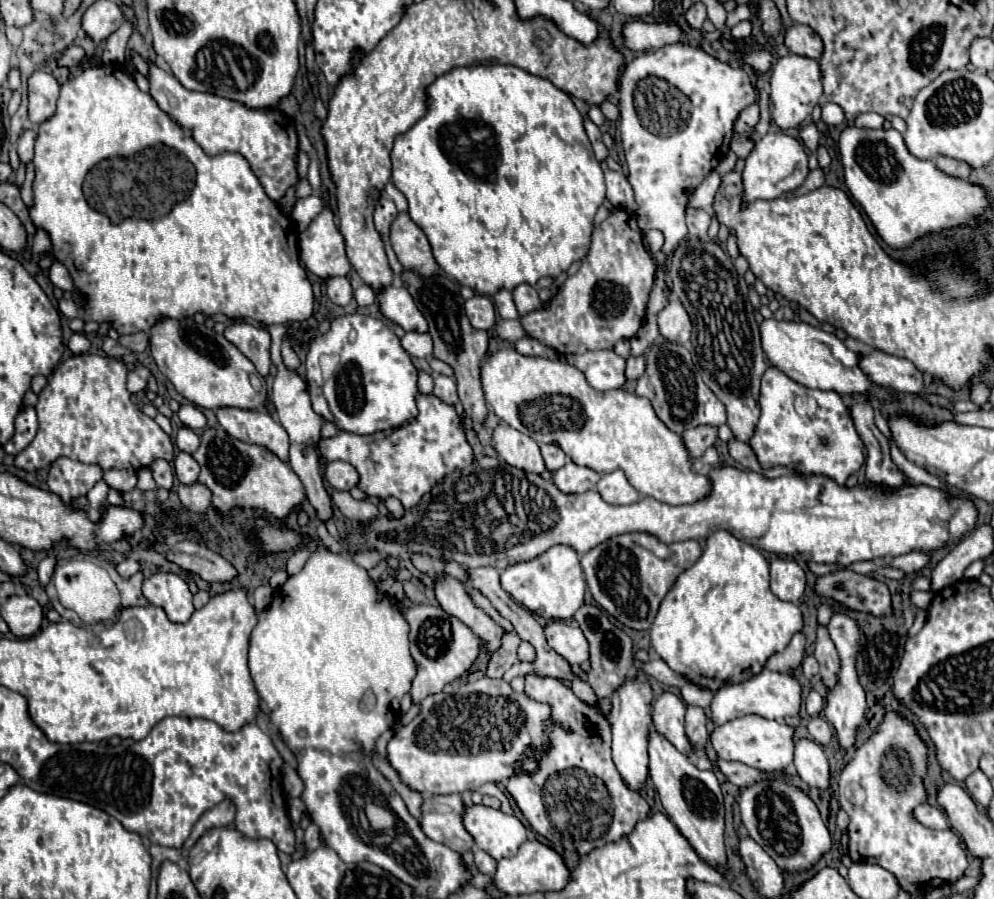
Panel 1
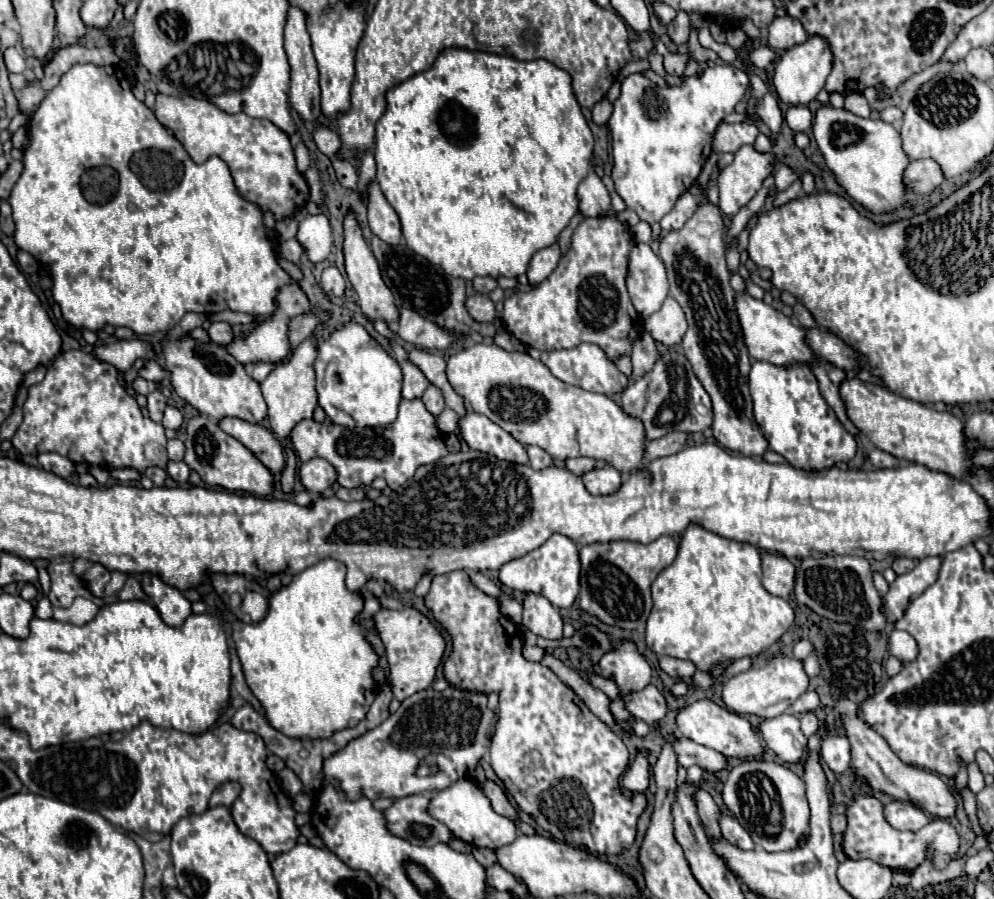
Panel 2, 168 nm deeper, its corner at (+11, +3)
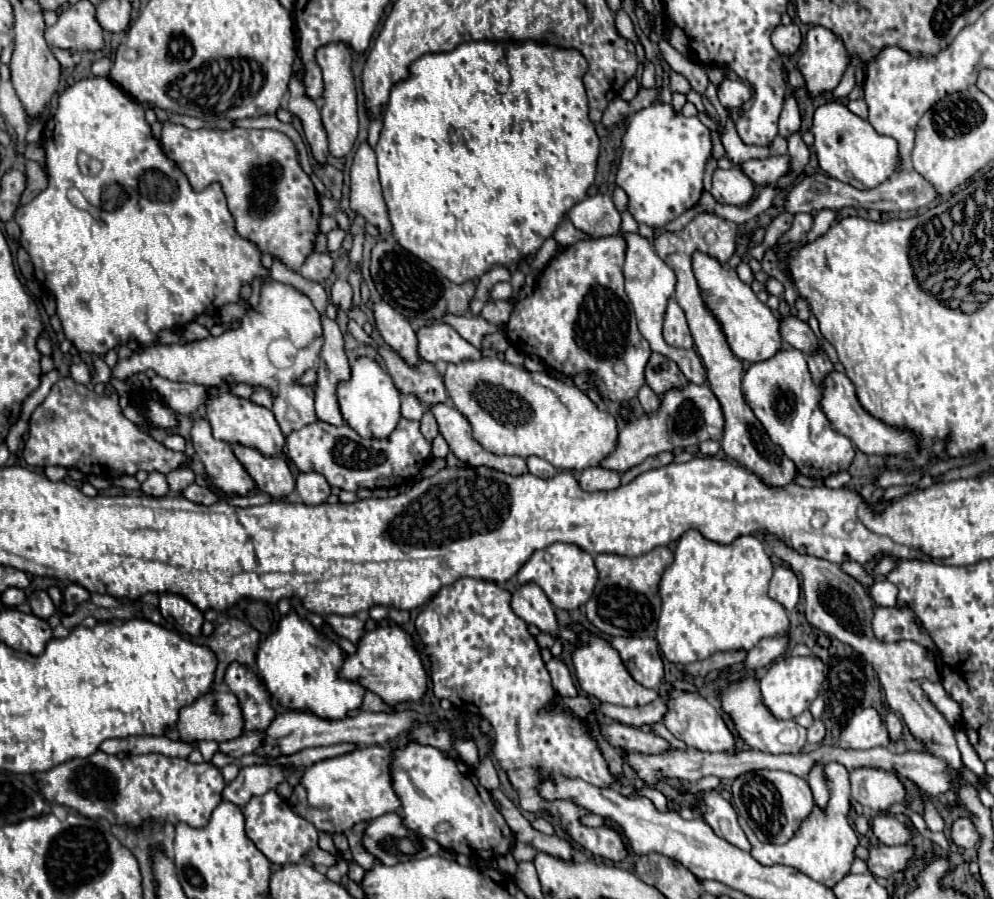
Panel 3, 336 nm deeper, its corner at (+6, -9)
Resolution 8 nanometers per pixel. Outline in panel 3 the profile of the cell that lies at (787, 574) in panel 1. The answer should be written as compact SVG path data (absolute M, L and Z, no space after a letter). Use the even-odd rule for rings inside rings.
M775 566L769 586L769 596L779 604L783 604L787 612L791 612L799 602L799 594L801 594L801 586L793 570L789 566Z

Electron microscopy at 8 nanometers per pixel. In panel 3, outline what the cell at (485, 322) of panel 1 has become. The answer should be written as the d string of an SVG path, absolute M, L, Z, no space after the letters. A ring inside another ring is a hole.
M491 300L491 302L487 302L485 306L483 306L483 310L481 310L481 318L485 318L489 324L493 324L493 326L497 326L497 328L503 328L505 324L507 324L507 320L509 320L509 314L511 314L511 302L507 302L507 300Z

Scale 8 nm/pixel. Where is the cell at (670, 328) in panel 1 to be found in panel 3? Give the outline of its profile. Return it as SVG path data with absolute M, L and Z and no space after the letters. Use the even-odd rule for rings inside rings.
M673 298L669 300L669 306L667 306L667 312L665 312L663 338L669 346L693 348L693 338L691 338L691 332L689 332L689 326L687 326L687 316Z

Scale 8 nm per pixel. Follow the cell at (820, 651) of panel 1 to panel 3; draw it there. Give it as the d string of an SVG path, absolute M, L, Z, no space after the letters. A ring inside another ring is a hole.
M863 766L851 772L851 796L875 814L893 804L907 804L907 792L897 774Z

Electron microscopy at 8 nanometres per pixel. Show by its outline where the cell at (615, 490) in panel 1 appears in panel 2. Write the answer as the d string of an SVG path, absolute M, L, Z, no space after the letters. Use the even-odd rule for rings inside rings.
M606 466L606 468L594 468L592 472L584 472L582 484L590 494L612 494L620 488L622 476L616 468Z

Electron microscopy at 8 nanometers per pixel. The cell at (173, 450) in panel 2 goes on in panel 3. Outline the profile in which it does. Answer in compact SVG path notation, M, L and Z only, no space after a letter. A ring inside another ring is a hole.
M187 466L175 468L173 472L167 474L167 482L169 482L169 488L171 488L173 494L179 494L181 488L189 486L193 480L195 480L195 474L193 474L193 470L187 468Z

